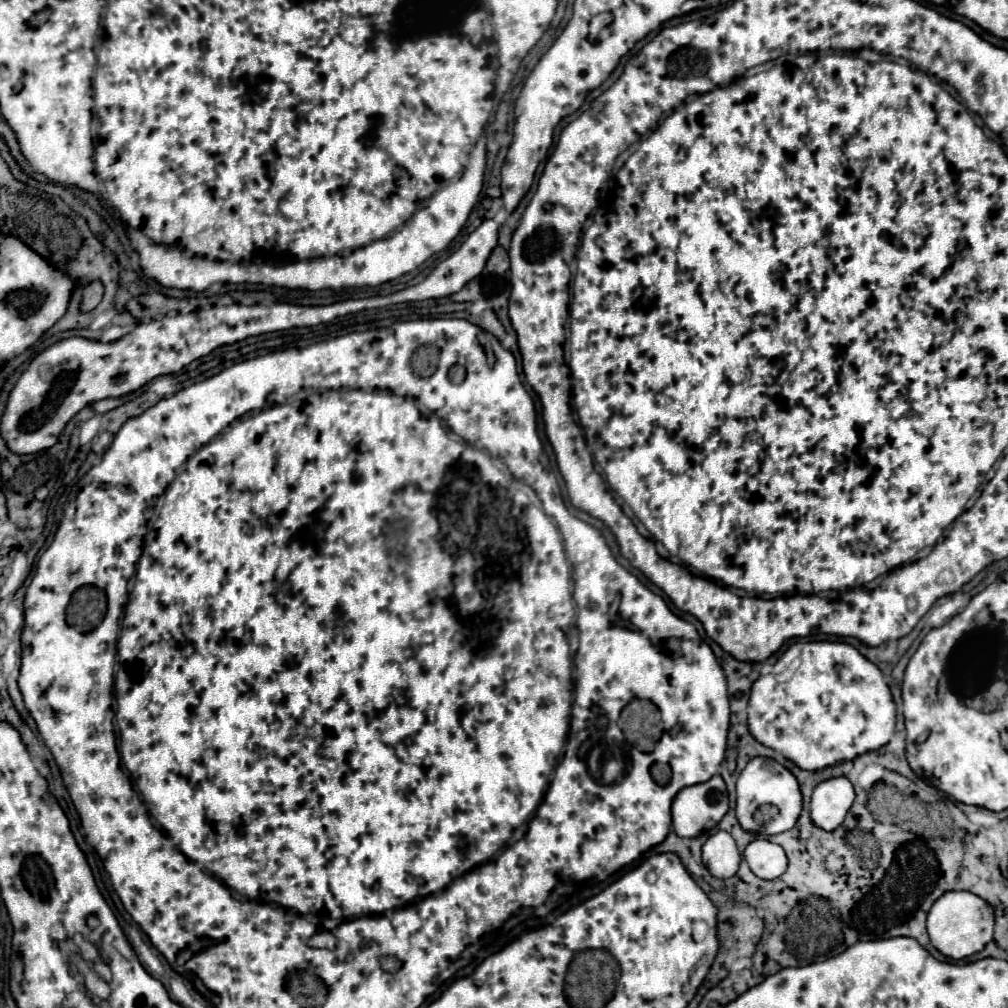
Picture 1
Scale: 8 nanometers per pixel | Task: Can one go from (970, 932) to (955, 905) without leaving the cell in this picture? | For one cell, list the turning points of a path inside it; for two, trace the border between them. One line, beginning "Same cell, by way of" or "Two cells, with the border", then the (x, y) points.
Same cell, by way of (961, 919)

